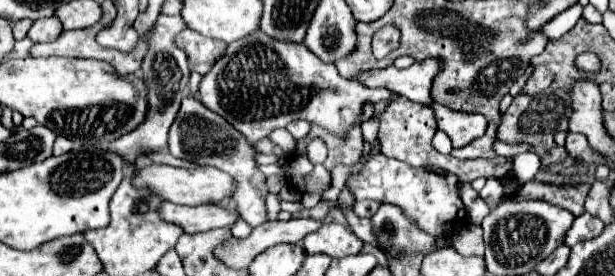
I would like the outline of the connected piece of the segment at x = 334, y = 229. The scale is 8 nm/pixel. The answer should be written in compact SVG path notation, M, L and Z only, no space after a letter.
M324 224L320 230L306 236L302 246L308 254L324 252L330 258L344 258L350 254L360 254L364 242L342 224Z

